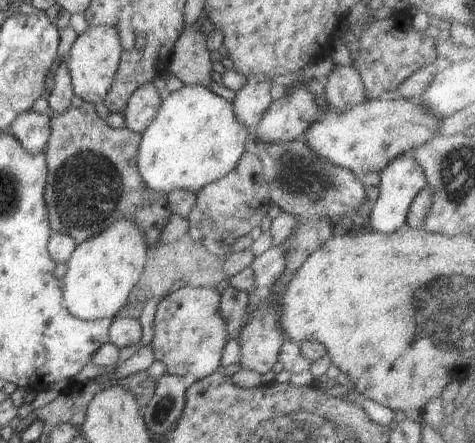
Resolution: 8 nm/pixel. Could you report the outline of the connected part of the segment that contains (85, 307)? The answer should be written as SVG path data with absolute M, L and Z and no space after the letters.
M124 218L116 220L114 224L110 224L106 230L96 234L96 237L82 242L74 250L72 257L66 264L67 271L62 278L62 294L64 294L62 306L70 312L71 316L82 321L94 322L94 320L113 319L118 316L118 313L122 312L128 304L133 288L140 282L148 248L142 228L136 222L124 220Z

